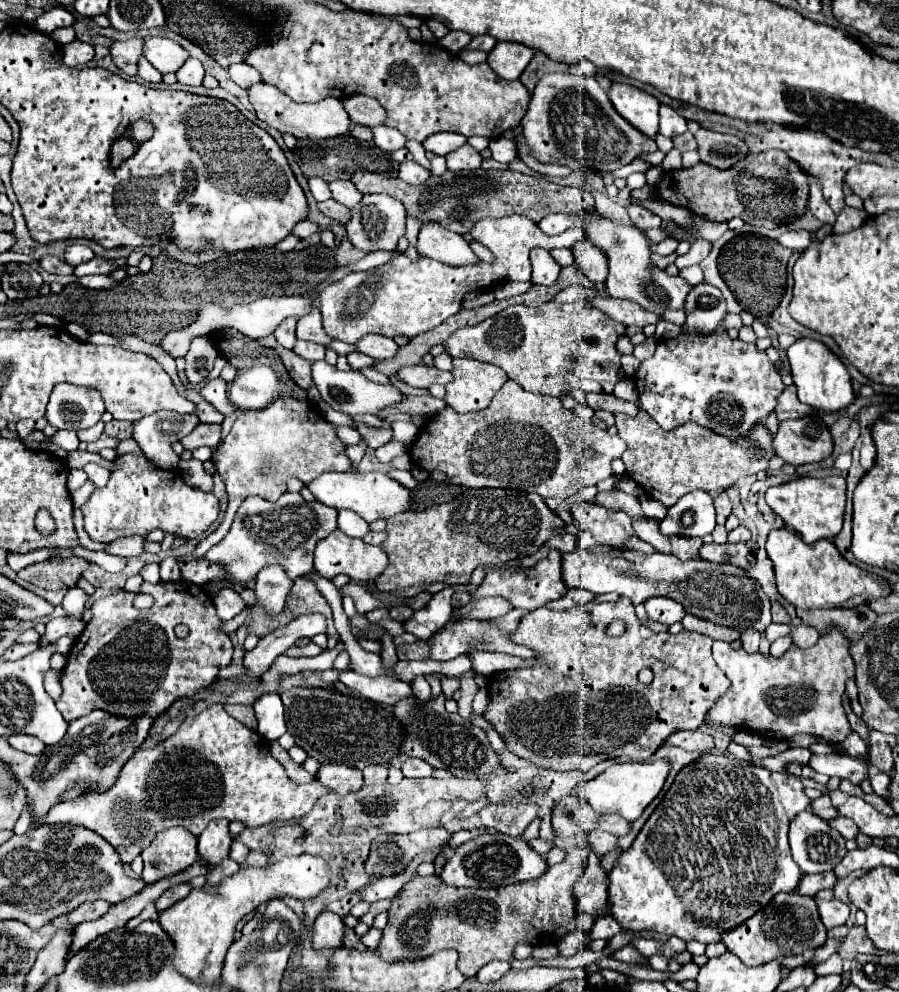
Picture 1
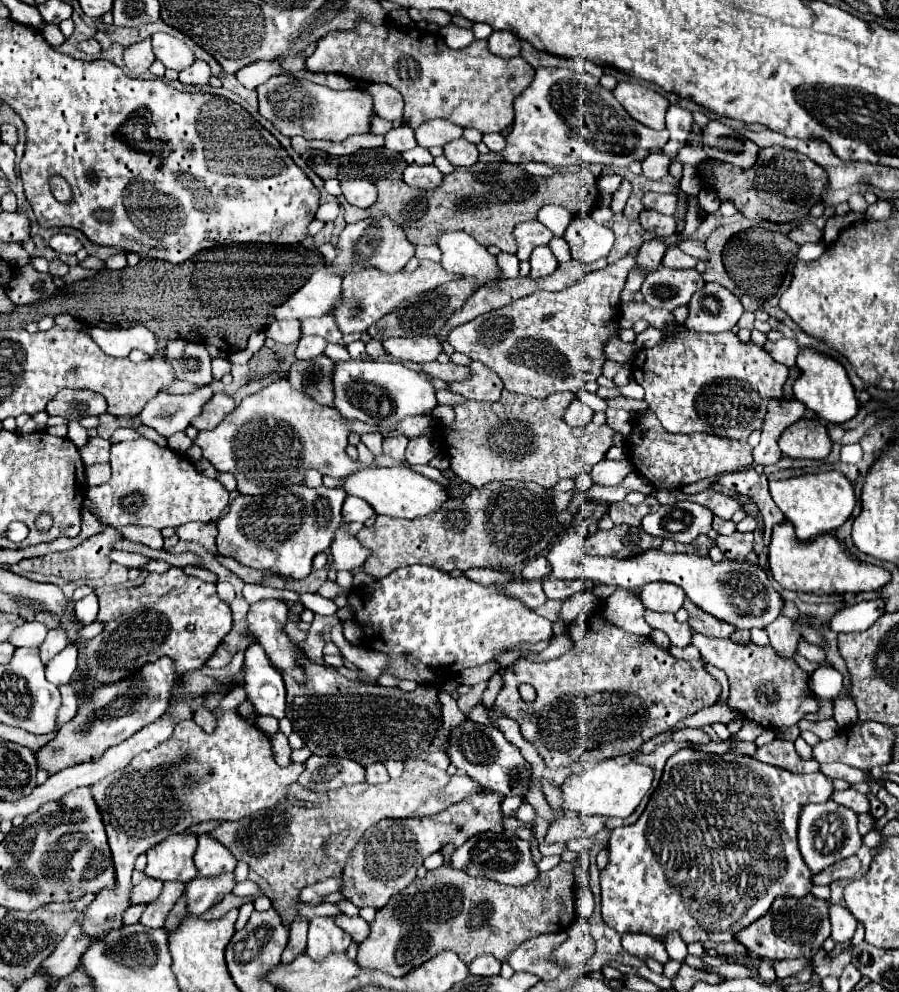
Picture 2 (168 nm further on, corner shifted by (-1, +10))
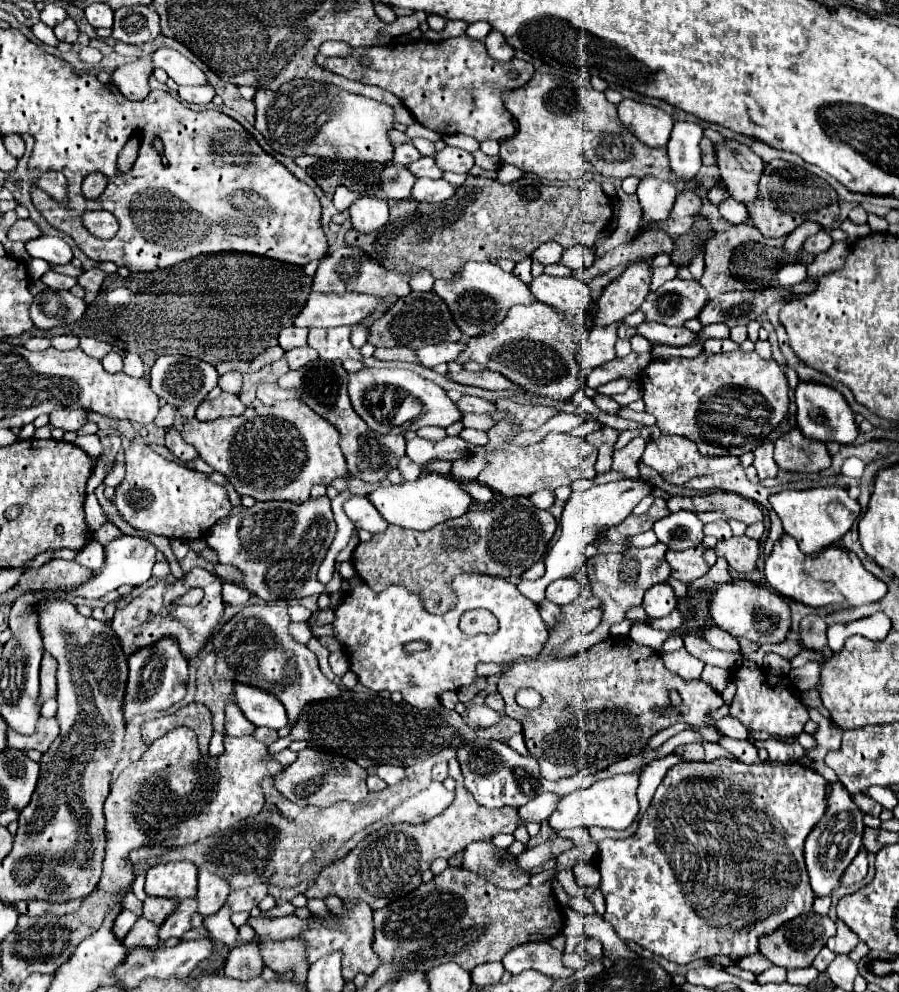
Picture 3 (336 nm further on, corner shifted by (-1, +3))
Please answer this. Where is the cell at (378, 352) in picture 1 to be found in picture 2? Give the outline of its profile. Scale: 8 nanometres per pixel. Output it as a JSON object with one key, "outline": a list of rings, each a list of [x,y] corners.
{"outline":[[[417,337],[417,339],[387,339],[383,341],[389,355],[397,359],[409,361],[435,361],[437,355],[443,351],[443,343],[437,337]]]}

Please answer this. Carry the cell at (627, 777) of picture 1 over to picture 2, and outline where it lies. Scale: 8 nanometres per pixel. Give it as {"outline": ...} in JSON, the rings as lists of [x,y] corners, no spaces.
{"outline":[[[607,759],[597,763],[591,769],[585,769],[579,775],[569,777],[559,789],[563,799],[563,811],[575,811],[577,815],[601,815],[601,817],[629,817],[637,805],[641,803],[643,795],[649,791],[653,781],[653,769],[641,765],[637,761],[621,763],[617,759]]]}

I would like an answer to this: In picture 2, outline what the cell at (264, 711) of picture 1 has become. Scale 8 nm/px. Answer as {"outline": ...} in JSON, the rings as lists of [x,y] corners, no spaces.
{"outline":[[[251,643],[245,649],[243,689],[257,715],[271,715],[275,719],[285,717],[285,683],[281,673],[267,659],[261,645]]]}

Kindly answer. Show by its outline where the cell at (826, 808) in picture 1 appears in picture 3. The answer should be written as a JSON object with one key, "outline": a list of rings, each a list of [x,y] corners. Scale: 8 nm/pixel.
{"outline":[[[855,794],[855,796],[853,796],[853,802],[857,804],[857,808],[859,808],[863,814],[879,816],[879,812],[881,812],[881,804],[877,804],[875,800],[871,800],[871,798],[865,796],[865,794]]]}

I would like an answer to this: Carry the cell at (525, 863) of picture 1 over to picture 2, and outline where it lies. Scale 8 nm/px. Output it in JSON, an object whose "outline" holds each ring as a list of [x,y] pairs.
{"outline":[[[487,831],[487,833],[467,839],[459,849],[455,849],[455,853],[451,857],[451,865],[455,869],[471,873],[473,877],[487,877],[487,879],[499,881],[503,885],[527,885],[539,875],[537,865],[531,861],[529,843],[515,837],[513,833]]]}

